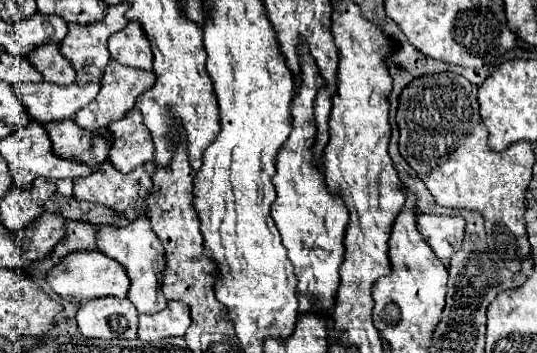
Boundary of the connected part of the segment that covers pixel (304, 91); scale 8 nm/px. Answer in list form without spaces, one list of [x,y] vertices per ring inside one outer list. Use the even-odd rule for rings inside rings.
[[[306,42],[298,44],[298,52],[300,52],[300,86],[294,94],[292,100],[292,132],[290,138],[286,140],[286,144],[280,148],[278,152],[278,160],[276,160],[276,174],[272,178],[272,184],[276,186],[276,200],[272,204],[272,218],[282,234],[282,242],[288,250],[288,258],[294,264],[294,272],[298,278],[298,300],[300,312],[308,312],[312,308],[312,300],[318,304],[318,308],[322,312],[330,312],[330,308],[334,306],[334,294],[338,290],[338,270],[342,264],[342,256],[344,256],[344,232],[346,232],[346,224],[348,224],[348,212],[346,212],[346,204],[342,198],[332,196],[332,192],[328,192],[328,184],[324,178],[322,168],[318,168],[316,158],[314,158],[314,142],[316,142],[316,122],[314,122],[314,98],[316,94],[326,86],[326,80],[322,78],[322,74],[316,68],[314,58],[308,52]]]

